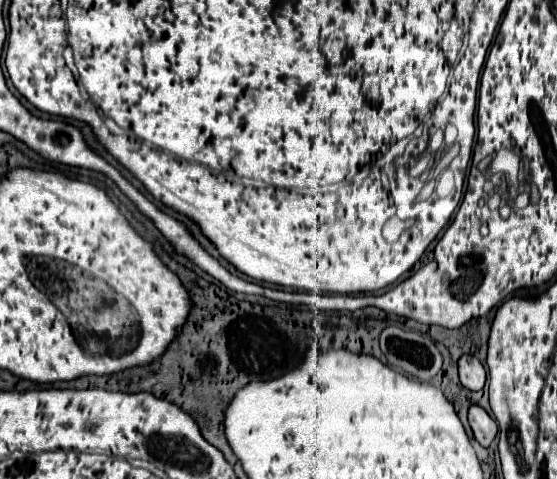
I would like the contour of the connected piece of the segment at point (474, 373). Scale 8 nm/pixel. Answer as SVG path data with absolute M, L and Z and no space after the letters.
M470 354L462 356L458 368L460 368L460 382L464 388L468 388L472 392L484 388L488 374L476 356L470 356Z

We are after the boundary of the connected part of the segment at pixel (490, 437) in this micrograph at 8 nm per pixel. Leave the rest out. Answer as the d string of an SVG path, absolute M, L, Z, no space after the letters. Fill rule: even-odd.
M474 404L470 410L468 410L468 420L470 420L470 426L472 426L472 432L474 432L474 438L484 446L492 446L496 434L498 434L498 426L496 422L488 416L488 412L484 408L480 408L478 404Z

